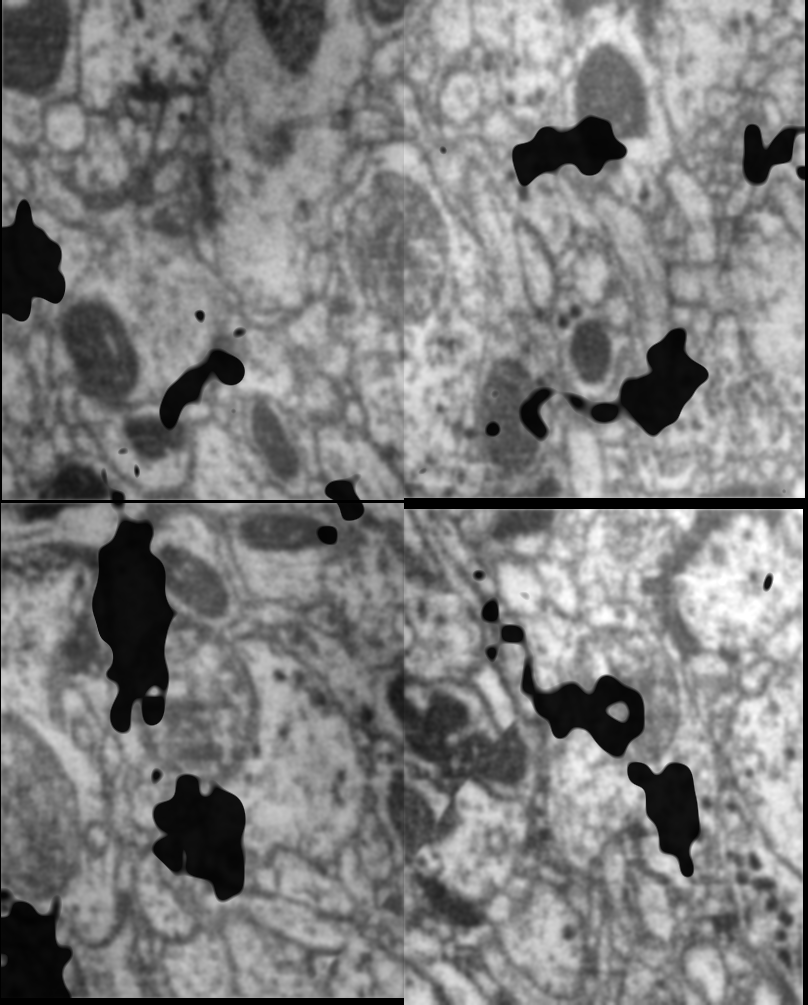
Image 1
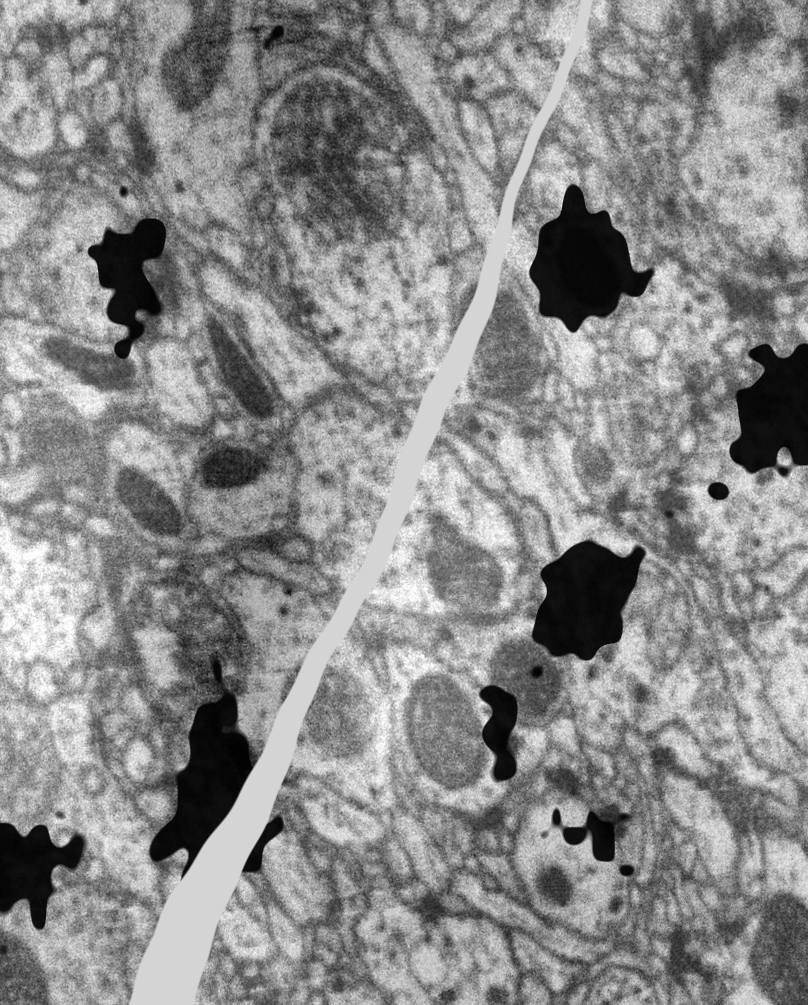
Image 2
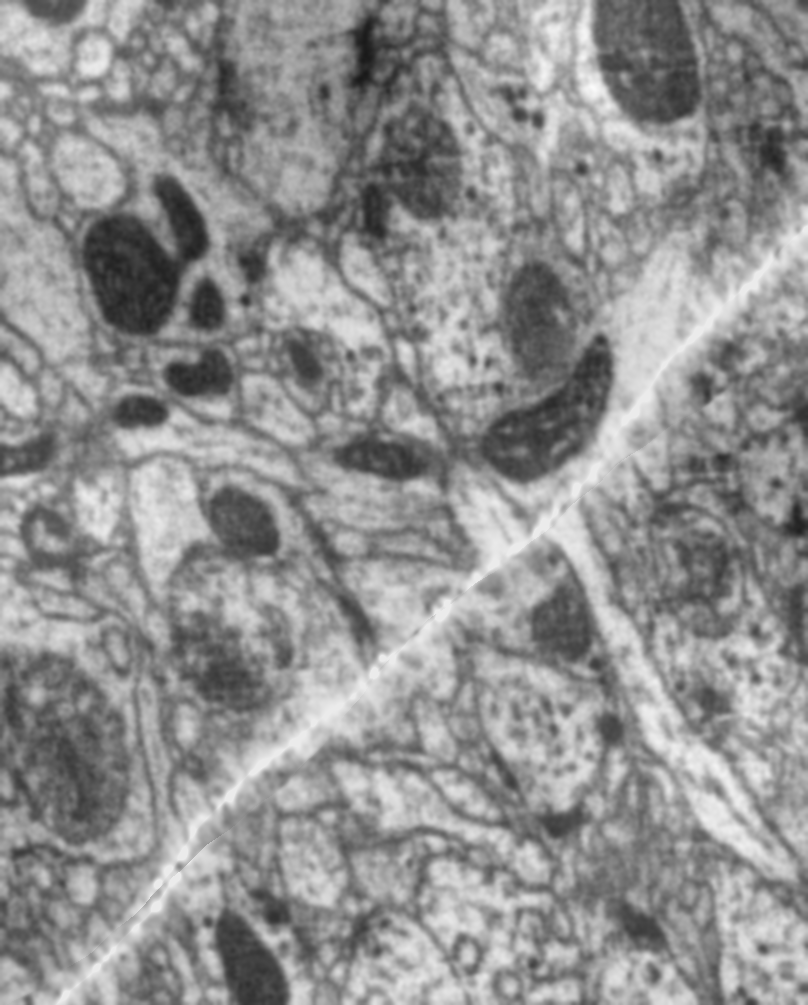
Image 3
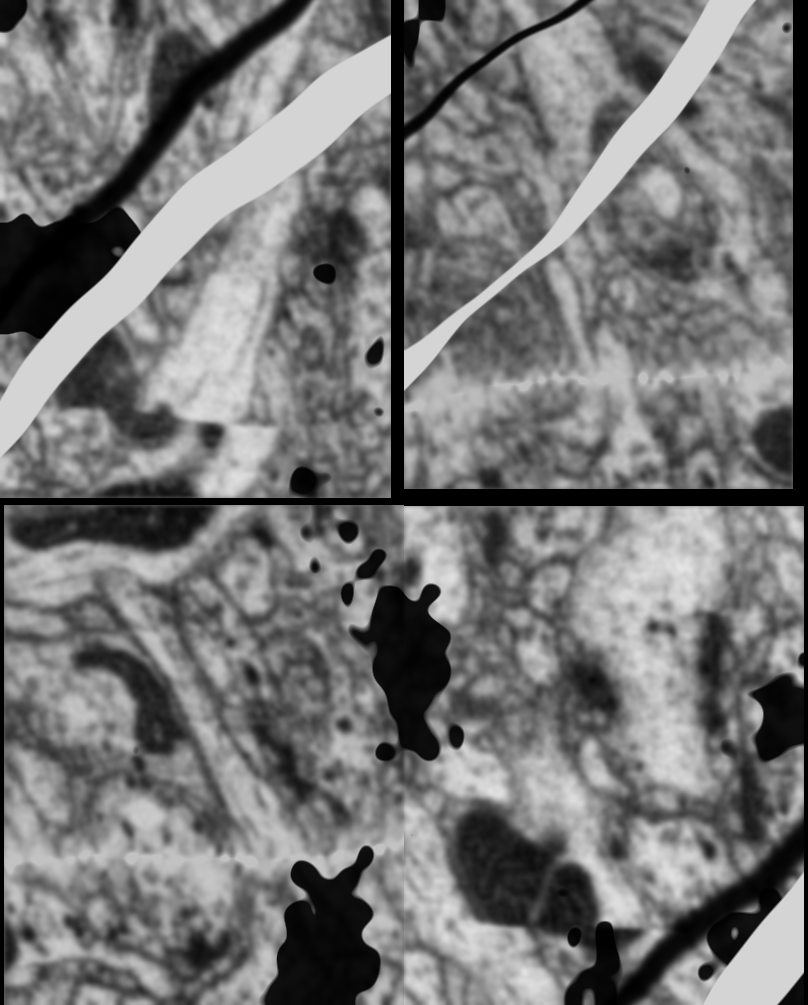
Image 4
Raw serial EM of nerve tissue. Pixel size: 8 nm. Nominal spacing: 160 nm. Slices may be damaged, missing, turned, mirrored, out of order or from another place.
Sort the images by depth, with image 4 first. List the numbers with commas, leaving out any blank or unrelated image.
4, 3, 1, 2

